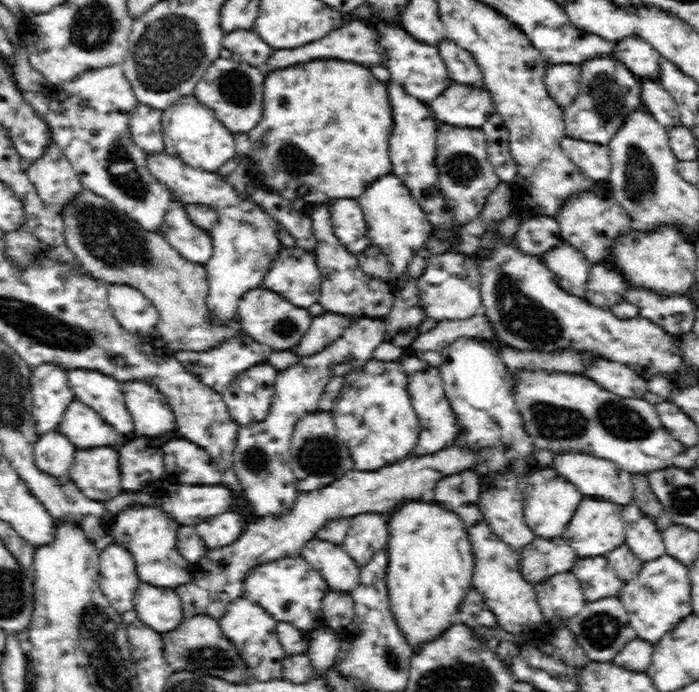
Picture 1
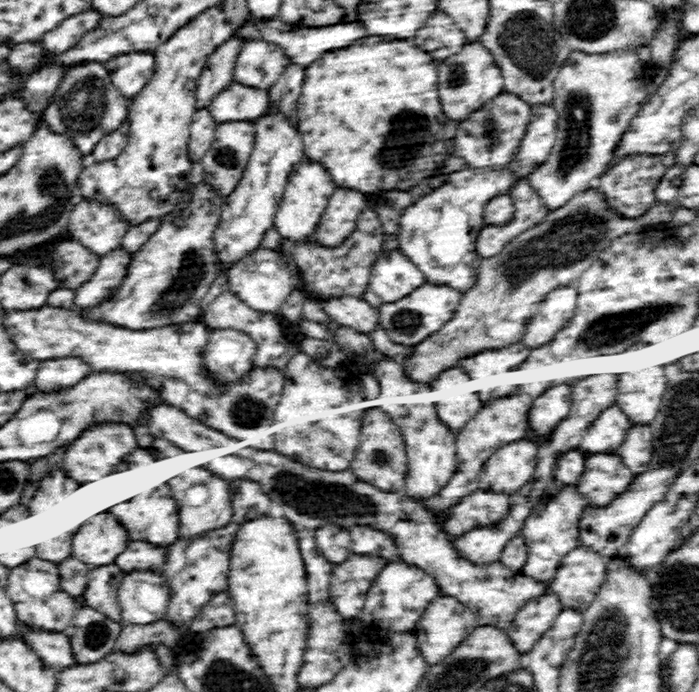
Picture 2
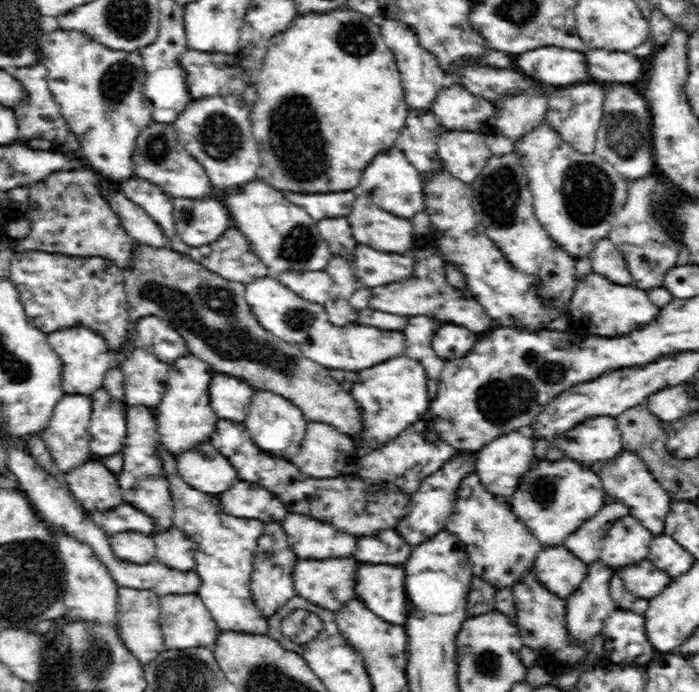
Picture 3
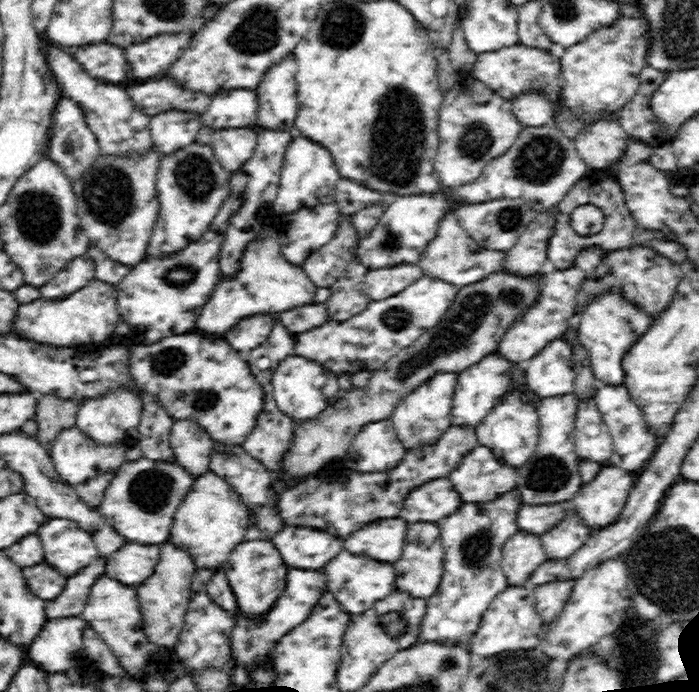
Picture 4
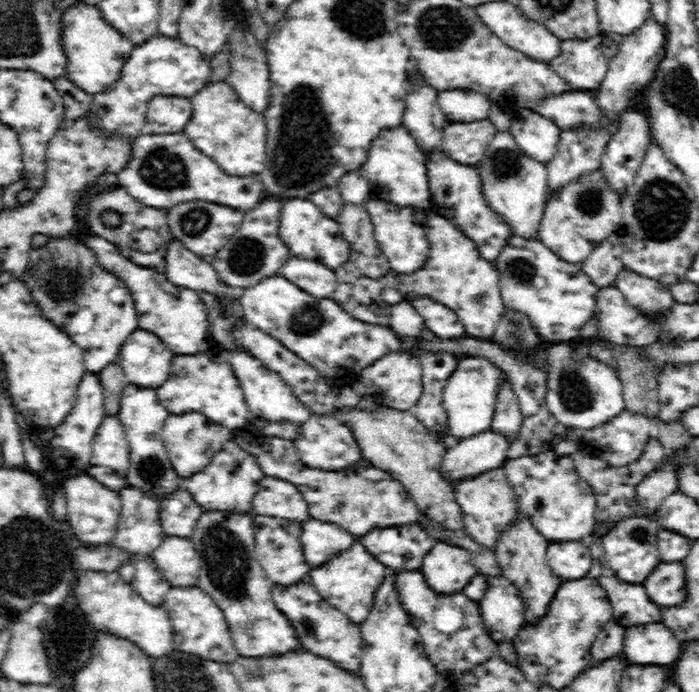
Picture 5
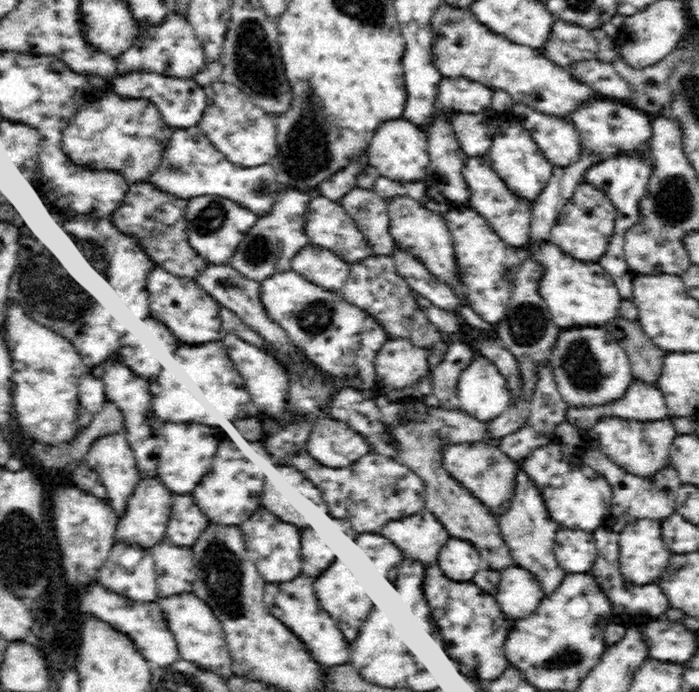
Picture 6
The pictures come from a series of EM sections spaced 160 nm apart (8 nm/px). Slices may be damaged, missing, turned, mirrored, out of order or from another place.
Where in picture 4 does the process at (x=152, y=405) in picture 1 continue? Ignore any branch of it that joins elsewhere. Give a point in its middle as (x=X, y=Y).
(x=551, y=374)

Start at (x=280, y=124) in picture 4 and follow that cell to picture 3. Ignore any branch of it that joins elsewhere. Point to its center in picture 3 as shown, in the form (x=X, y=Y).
(x=423, y=79)

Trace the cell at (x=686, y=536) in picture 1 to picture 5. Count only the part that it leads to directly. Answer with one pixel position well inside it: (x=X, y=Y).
(x=678, y=513)

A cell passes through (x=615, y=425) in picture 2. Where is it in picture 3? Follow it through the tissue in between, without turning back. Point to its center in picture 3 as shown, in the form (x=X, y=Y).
(x=107, y=432)

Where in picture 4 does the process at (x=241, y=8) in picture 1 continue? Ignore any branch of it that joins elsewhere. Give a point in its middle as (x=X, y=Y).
(x=489, y=22)

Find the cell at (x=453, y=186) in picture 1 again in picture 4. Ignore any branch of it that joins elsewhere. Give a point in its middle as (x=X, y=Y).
(x=231, y=149)

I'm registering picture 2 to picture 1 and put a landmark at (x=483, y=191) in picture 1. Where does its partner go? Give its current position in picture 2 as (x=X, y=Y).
(x=212, y=182)

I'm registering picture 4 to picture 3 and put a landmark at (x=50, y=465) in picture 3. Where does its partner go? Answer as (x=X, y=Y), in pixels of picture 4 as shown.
(x=648, y=465)

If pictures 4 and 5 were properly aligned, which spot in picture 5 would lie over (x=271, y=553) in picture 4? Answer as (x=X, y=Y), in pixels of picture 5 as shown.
(x=427, y=553)

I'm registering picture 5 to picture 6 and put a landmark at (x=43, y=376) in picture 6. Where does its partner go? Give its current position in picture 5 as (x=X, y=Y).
(x=49, y=371)

